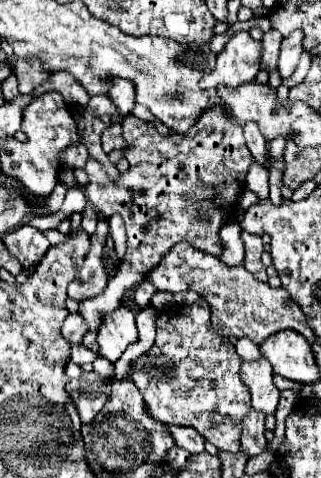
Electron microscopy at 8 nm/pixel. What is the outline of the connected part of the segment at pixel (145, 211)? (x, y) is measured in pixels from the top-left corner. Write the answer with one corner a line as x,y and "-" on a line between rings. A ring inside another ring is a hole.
206,109
206,115
202,115
200,121
196,121
190,131
182,135
162,135
152,123
146,123
132,113
124,117
122,129
124,139
130,145
124,151
130,169
120,177
120,181
112,183
102,169
102,163
92,157
84,167
90,177
86,197
90,199
92,207
102,211
102,215
120,213
124,217
128,235
126,255
116,275
108,281
104,293
80,303
82,319
90,331
98,329
102,315
110,309
116,309
126,289
138,285
178,241
188,241
198,250
221,256
218,229
232,217
232,207
236,207
236,201
244,189
246,171
254,163
250,149
246,149
242,127
234,125
226,113
222,113
222,109
-
200,185
208,185
212,191
198,191
-
184,195
190,195
190,199
184,199
-
198,201
210,201
202,207
210,211
210,221
196,221
198,209
192,205

